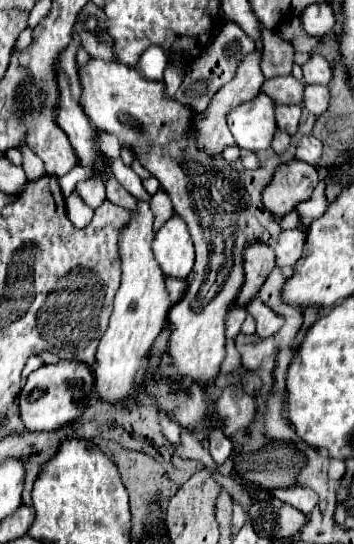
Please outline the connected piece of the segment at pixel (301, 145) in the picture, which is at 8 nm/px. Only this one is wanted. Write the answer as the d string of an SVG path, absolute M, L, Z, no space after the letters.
M303 136L299 142L297 142L297 152L295 156L303 162L309 162L309 164L317 164L319 158L321 158L321 152L323 152L323 144L315 138L315 136Z

